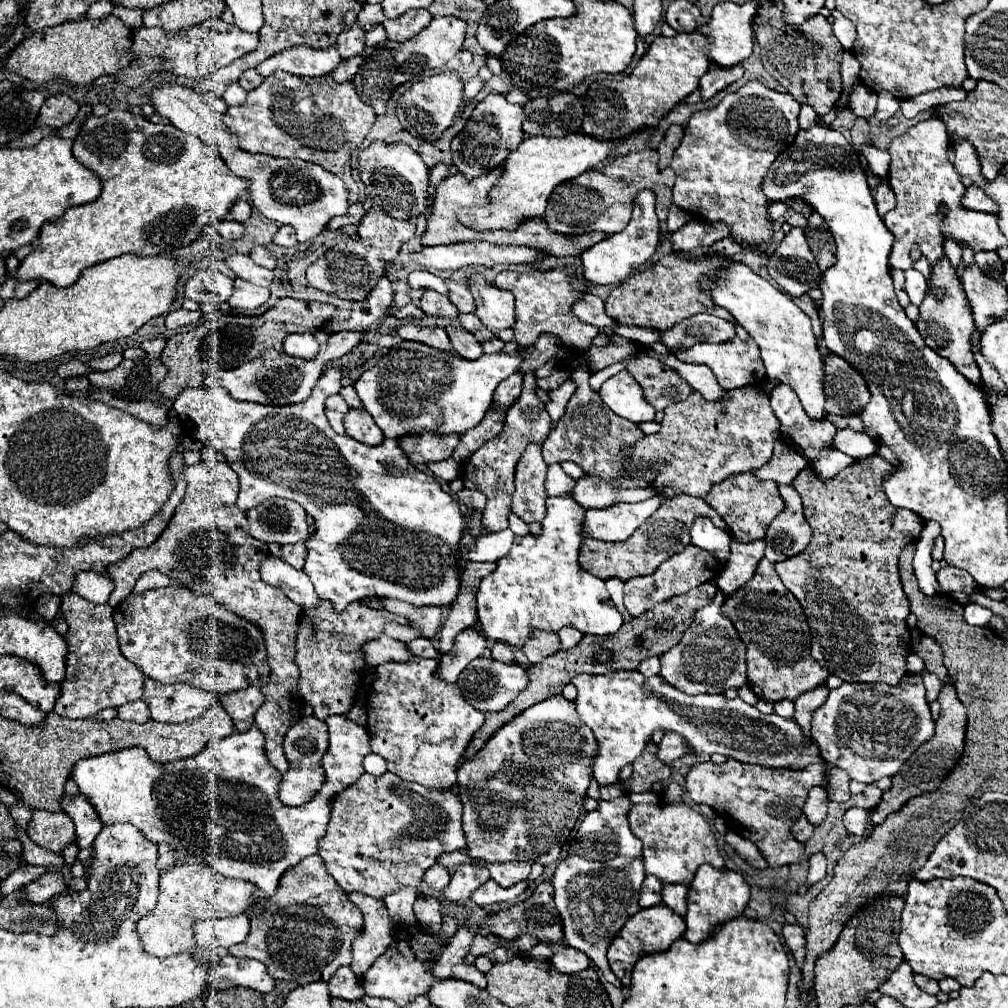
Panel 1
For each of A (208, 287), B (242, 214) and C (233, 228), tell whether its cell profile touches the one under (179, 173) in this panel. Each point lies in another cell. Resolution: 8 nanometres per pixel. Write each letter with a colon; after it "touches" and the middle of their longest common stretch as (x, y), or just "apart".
A: apart
B: touches (233, 205)
C: touches (221, 221)

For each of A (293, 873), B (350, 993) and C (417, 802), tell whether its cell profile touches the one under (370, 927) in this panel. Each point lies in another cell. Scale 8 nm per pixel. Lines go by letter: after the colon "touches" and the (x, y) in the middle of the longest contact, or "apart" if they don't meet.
A: touches (361, 927)
B: touches (354, 972)
C: touches (366, 894)

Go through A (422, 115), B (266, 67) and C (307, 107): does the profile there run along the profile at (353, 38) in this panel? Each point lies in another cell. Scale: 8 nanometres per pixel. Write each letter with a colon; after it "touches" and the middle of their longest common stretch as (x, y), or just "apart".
A: apart
B: touches (338, 52)
C: apart

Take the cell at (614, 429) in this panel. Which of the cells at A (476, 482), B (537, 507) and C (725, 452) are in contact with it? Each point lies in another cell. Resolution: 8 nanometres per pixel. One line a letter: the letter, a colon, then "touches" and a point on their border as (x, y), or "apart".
A: touches (548, 434)
B: touches (542, 456)
C: touches (638, 468)

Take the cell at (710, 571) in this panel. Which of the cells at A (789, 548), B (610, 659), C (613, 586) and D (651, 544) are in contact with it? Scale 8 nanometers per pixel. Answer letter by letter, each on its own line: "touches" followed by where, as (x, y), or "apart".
A: apart
B: touches (682, 593)
C: touches (624, 604)
D: touches (659, 565)

